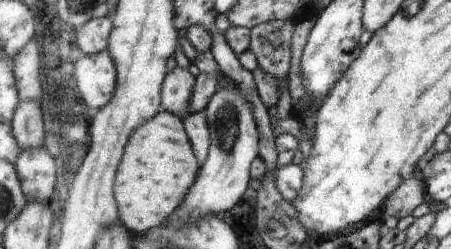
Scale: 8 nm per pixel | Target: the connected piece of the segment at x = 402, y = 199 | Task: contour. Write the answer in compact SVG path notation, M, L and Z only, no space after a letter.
M407 178L407 181L403 181L403 184L387 197L382 216L393 216L400 220L411 215L415 207L423 203L426 194L422 179Z

